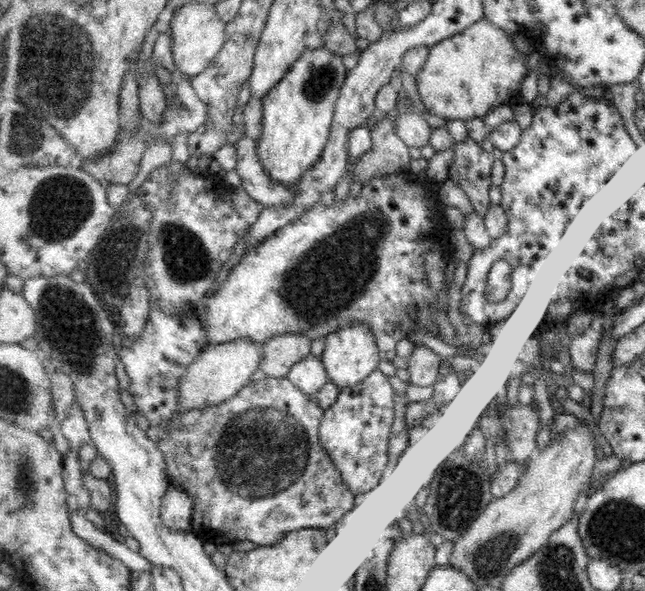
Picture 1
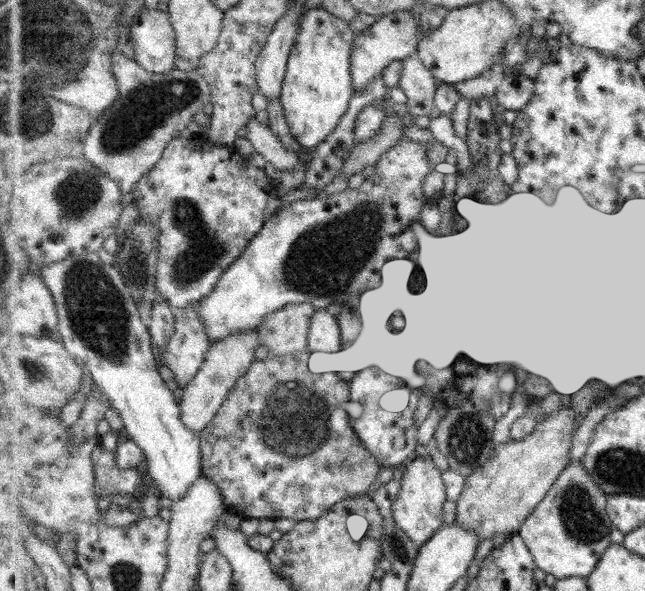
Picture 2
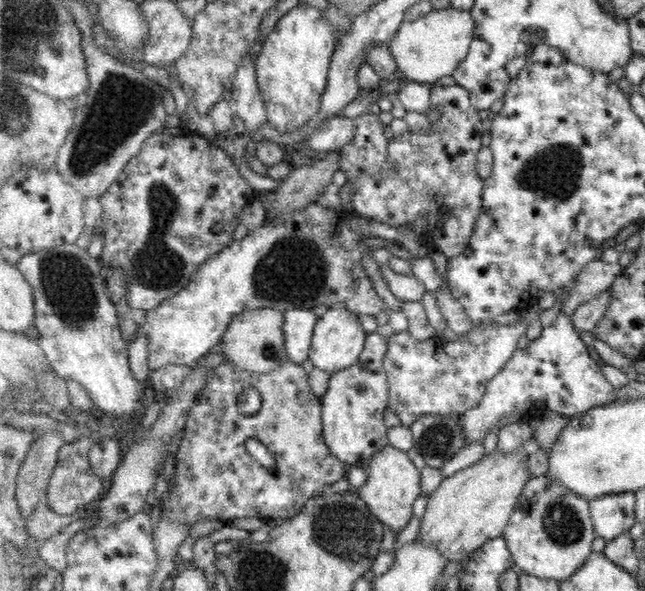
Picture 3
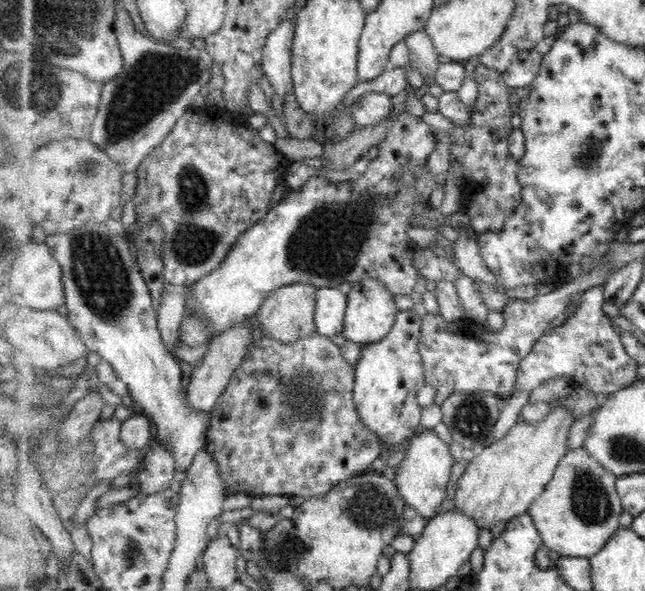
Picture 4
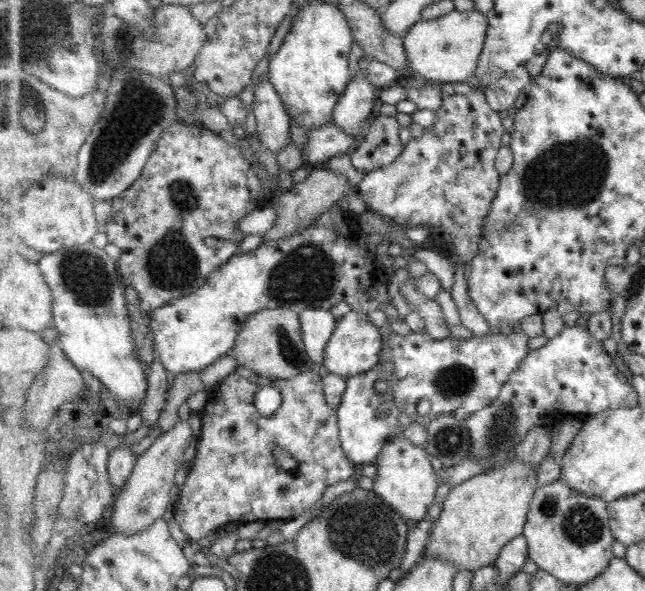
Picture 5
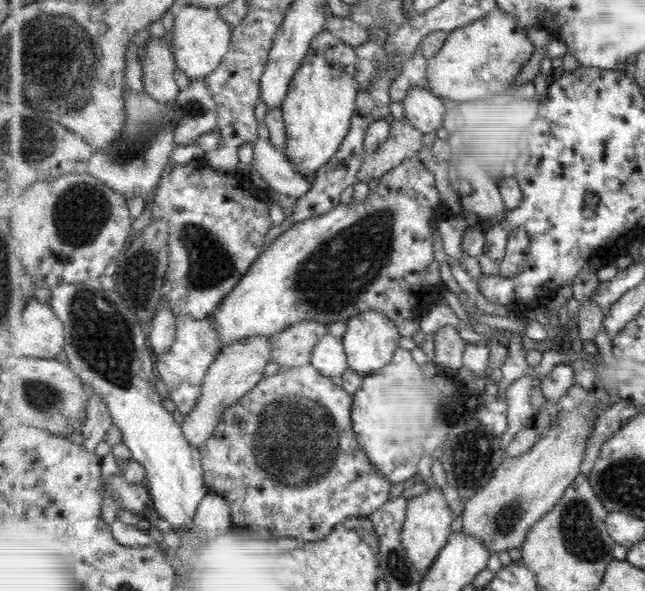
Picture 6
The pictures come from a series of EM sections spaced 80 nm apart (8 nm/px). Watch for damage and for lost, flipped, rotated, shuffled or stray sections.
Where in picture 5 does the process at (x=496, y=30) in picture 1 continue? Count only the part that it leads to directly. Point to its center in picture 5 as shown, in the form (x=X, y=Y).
(x=447, y=50)

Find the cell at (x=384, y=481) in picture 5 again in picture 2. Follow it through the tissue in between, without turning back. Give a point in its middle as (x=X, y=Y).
(x=419, y=510)

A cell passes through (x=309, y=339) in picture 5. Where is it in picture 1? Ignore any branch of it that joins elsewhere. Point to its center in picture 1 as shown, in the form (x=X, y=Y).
(x=309, y=375)

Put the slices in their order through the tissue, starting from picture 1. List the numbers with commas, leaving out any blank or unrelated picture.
1, 6, 2, 4, 3, 5

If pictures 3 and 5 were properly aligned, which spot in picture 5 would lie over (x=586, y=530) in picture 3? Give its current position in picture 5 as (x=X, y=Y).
(x=606, y=530)

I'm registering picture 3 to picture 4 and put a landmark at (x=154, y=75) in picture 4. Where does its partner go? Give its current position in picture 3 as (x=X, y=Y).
(x=124, y=98)

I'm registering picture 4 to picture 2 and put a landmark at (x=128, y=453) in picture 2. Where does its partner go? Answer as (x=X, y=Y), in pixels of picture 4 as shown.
(x=136, y=429)

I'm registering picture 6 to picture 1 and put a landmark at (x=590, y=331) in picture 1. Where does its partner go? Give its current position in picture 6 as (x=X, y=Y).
(x=597, y=285)

